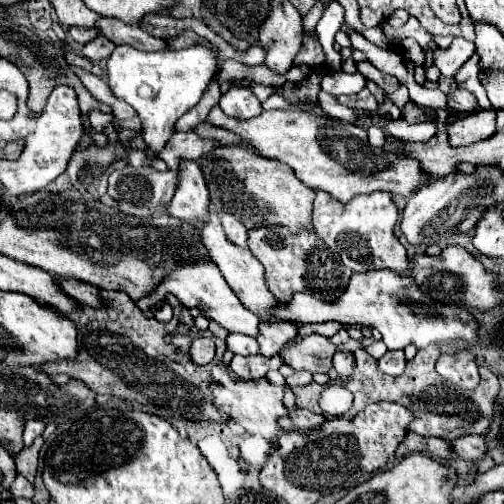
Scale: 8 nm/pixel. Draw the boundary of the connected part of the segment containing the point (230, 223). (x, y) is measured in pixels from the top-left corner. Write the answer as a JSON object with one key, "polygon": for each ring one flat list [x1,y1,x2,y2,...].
{"polygon":[[222,214,222,226,224,226,224,232,228,234,230,242,236,242,238,246,246,248,248,232,246,232,246,228,244,228,242,222,238,222,232,214]]}

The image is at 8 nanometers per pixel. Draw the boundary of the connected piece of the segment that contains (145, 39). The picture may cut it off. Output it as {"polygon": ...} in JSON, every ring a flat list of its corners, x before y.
{"polygon":[[98,18,96,30,100,30,100,36,108,38,114,44,128,44,142,52,156,52,166,48,164,40,146,34,140,30,140,24,124,24,116,18]]}

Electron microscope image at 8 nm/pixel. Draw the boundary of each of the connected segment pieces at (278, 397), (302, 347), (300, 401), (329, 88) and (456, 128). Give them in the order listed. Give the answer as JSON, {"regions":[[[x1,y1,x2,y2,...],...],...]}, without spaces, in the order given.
{"regions":[[[226,350,224,358,220,364,214,364,212,368,212,380,210,380,210,390,214,394,214,406,216,410,220,410,222,414,226,414,234,424,240,424,246,432,250,434,260,434,264,438,274,438,280,432,280,426,276,422,276,418,288,414,284,404,282,404,282,396,284,396,284,388,282,386,274,386,268,380,238,380,228,376,228,365,230,364,234,353]],[[310,334,304,336,300,342,290,340,282,350,280,356,284,364,294,370,308,370,308,372,328,372,332,366,332,354,336,346,328,342,326,336]],[[310,382,306,386,294,386,294,396,296,396,296,404,302,408,308,408,316,414,322,414,320,406,318,406,318,396,320,392,326,388,326,384,318,384,318,382]],[[330,71,322,76,320,86,324,92,328,92,332,96,356,94,366,86,366,78,359,72,349,74,339,71,333,74,333,71]],[[496,108,474,110,462,120,456,120,448,126,448,136,452,146,470,146,474,142,485,140,496,131]]]}

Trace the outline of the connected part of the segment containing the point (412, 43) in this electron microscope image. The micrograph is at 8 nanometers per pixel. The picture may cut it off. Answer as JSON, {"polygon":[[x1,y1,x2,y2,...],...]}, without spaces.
{"polygon":[[413,38,404,39,402,45,405,49,405,54,416,64,416,66,422,66,424,62,424,48,420,48,420,44]]}

